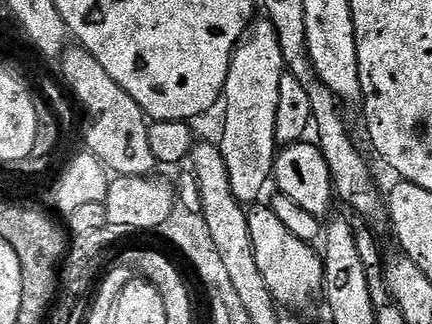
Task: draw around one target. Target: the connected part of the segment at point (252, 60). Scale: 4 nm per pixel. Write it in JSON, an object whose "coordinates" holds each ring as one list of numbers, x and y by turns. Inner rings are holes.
{"coordinates":[[265,16,258,17,249,23,237,49,233,52,233,59,227,72,223,107,225,106,225,127,221,130,221,155,227,164,227,174,231,176,231,190,242,204,257,202,265,185,270,185,273,177,273,166,277,163,279,143,275,136,275,116,279,112,279,80,287,73,282,49,276,30]]}

